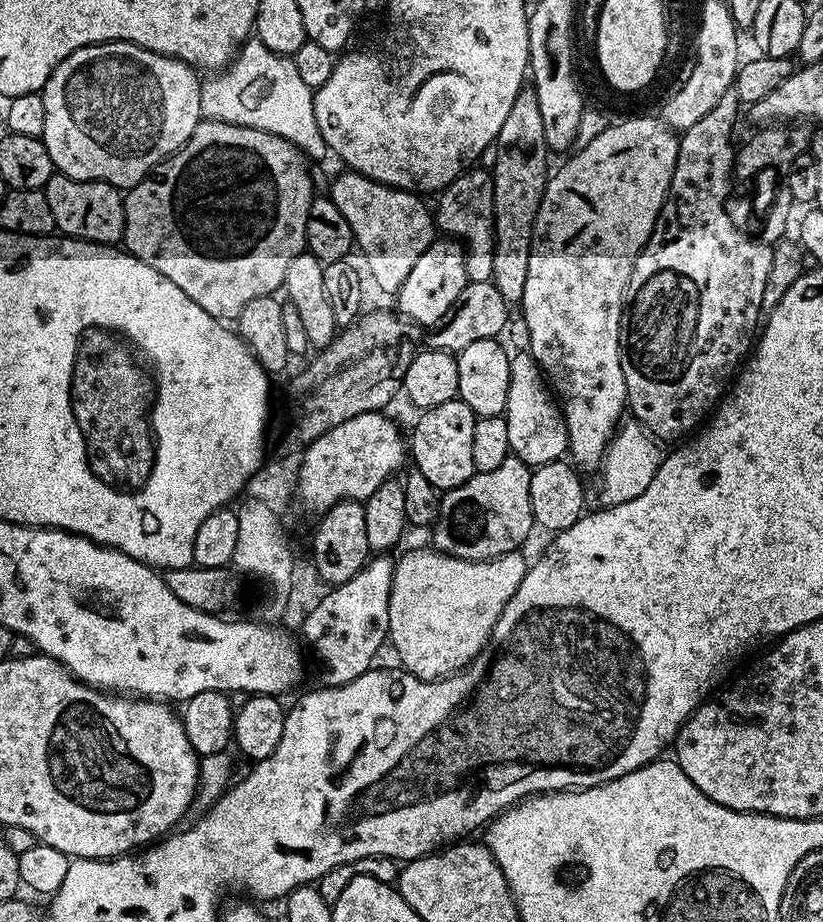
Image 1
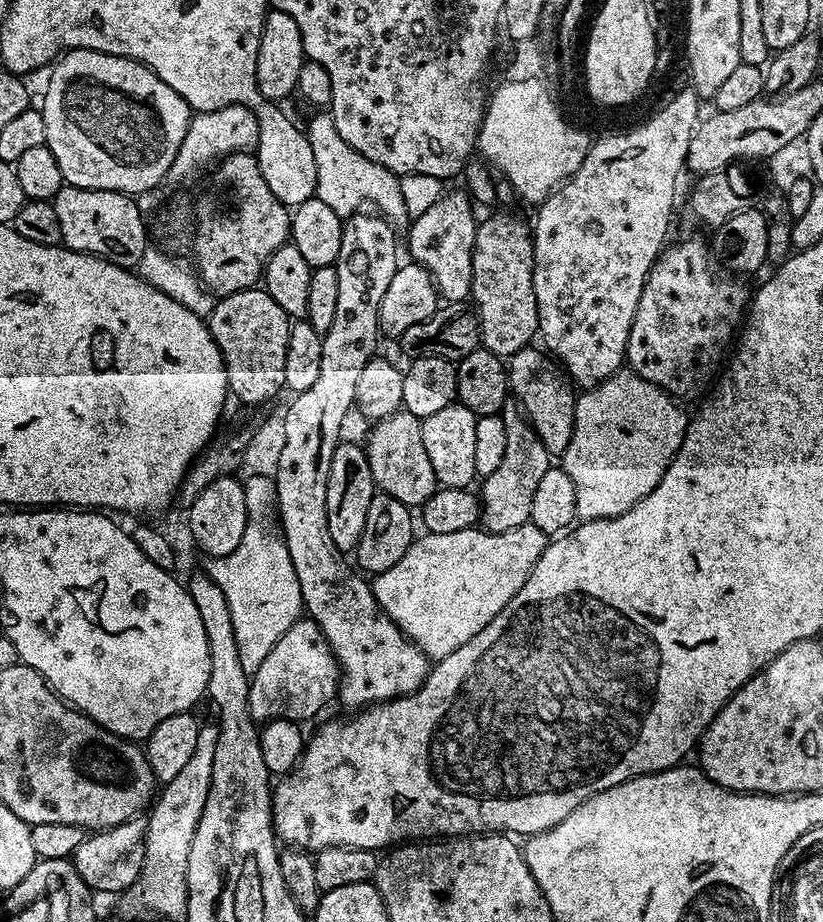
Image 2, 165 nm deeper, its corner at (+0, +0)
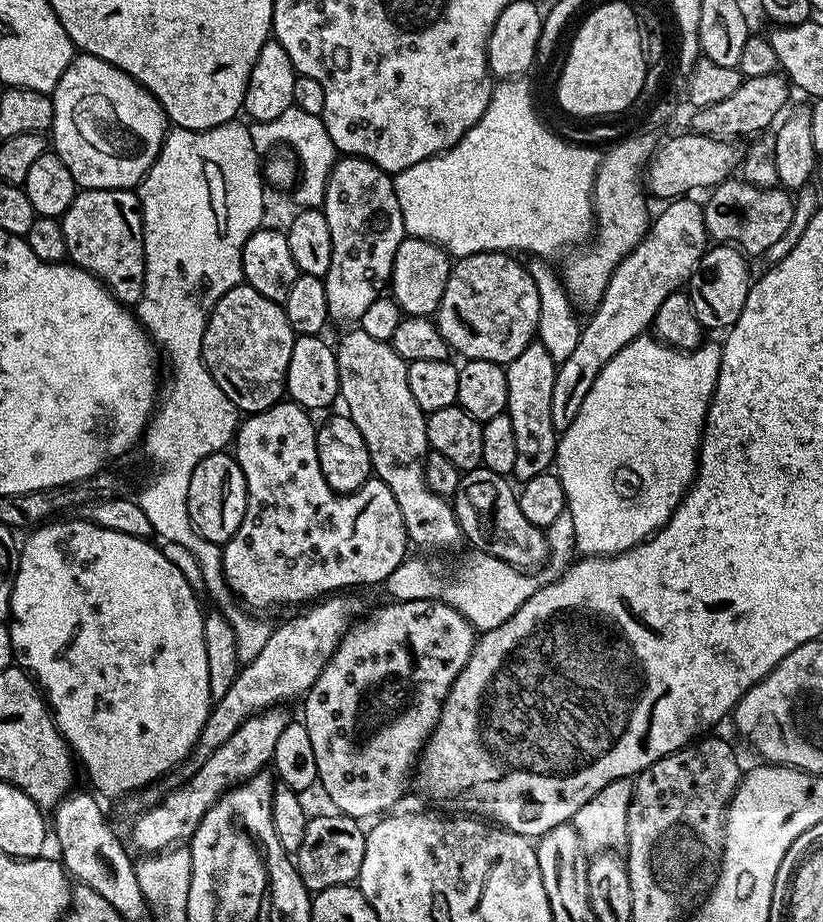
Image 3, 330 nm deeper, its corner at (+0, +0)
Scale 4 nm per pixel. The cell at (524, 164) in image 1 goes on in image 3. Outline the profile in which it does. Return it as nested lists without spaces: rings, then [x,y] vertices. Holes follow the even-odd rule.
[[[479,252],[461,256],[453,263],[434,319],[449,349],[453,353],[461,352],[464,360],[485,360],[507,366],[537,339],[538,286],[534,286],[527,267],[516,260],[519,259],[515,255],[506,252]]]

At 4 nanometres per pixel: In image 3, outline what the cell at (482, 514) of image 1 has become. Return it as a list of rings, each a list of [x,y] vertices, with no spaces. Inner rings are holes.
[[[534,342],[518,354],[504,369],[508,391],[507,414],[514,422],[514,438],[518,445],[518,458],[514,462],[512,476],[523,482],[538,478],[538,474],[549,471],[556,459],[558,433],[551,422],[550,406],[553,397],[554,378],[557,365],[550,358],[550,350]]]

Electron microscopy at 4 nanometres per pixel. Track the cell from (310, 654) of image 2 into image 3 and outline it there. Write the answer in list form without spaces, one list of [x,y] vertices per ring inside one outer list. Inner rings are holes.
[[[277,706],[242,722],[242,726],[238,726],[238,730],[234,730],[234,734],[230,734],[230,738],[222,742],[222,746],[218,746],[218,750],[214,750],[214,754],[210,754],[206,762],[202,762],[202,770],[198,770],[198,774],[194,774],[190,782],[178,786],[178,790],[169,792],[161,804],[135,817],[131,821],[131,847],[136,847],[140,854],[155,854],[187,845],[194,830],[198,830],[198,822],[202,822],[206,810],[210,810],[210,806],[218,802],[223,792],[243,784],[251,776],[257,776],[271,765],[274,746],[278,743],[282,730],[286,730],[290,723],[290,716],[284,711],[283,707]]]

